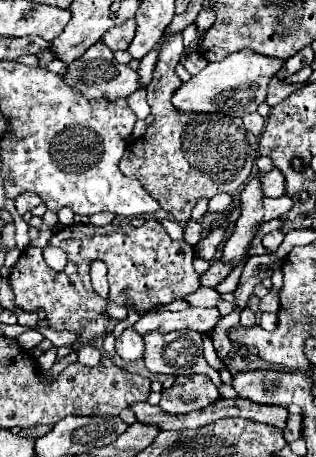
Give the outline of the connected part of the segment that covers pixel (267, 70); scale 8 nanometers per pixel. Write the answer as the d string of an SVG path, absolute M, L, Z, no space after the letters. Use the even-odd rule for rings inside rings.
M242 49L218 63L208 63L198 75L174 93L172 103L180 111L202 111L202 113L228 113L232 117L242 117L244 113L254 113L258 105L266 99L268 83L272 77L284 69L284 59L258 55L252 49Z

